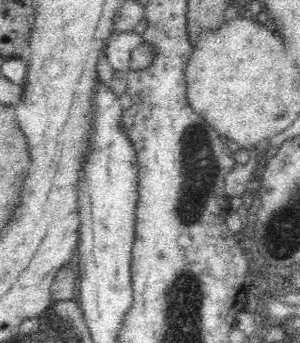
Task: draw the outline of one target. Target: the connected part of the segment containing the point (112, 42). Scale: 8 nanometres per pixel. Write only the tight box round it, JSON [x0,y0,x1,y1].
[105,32,143,73]

